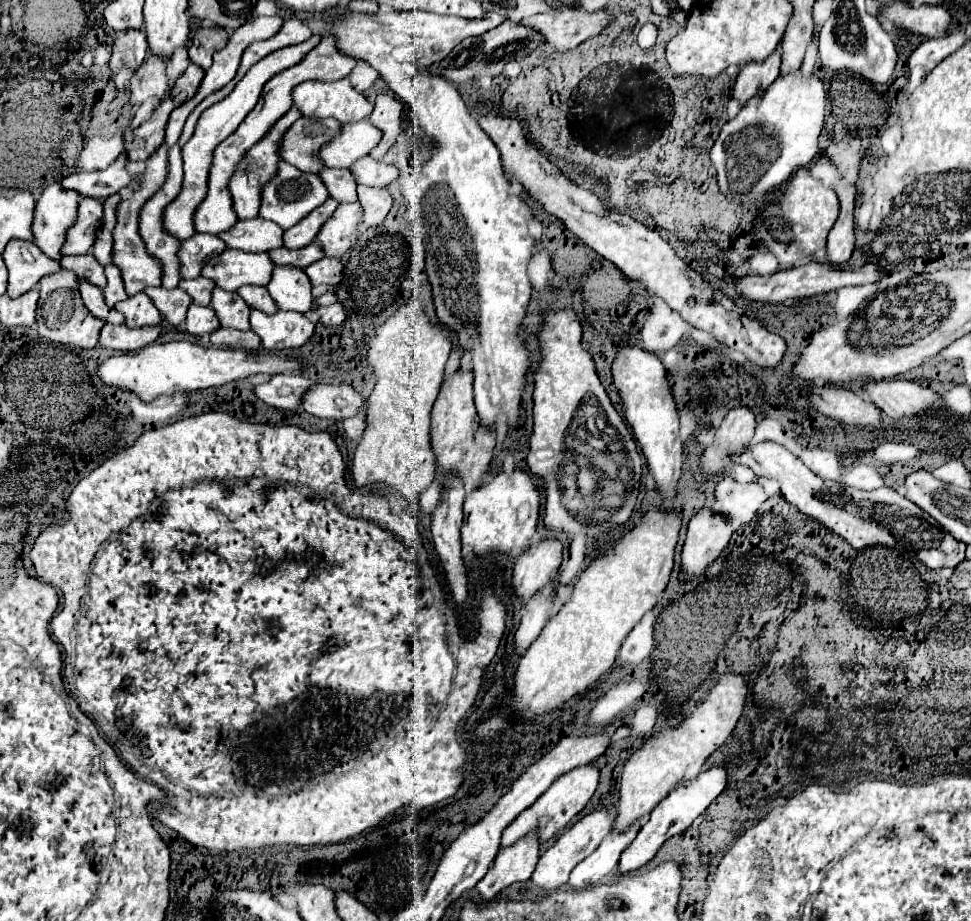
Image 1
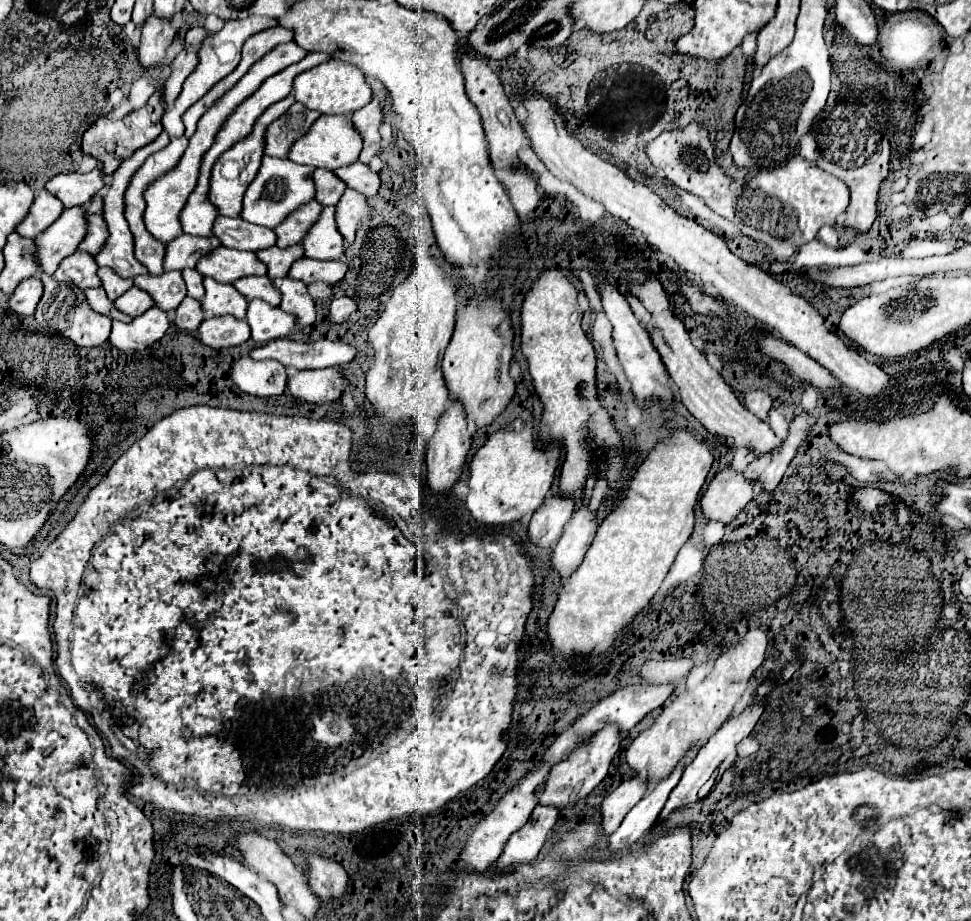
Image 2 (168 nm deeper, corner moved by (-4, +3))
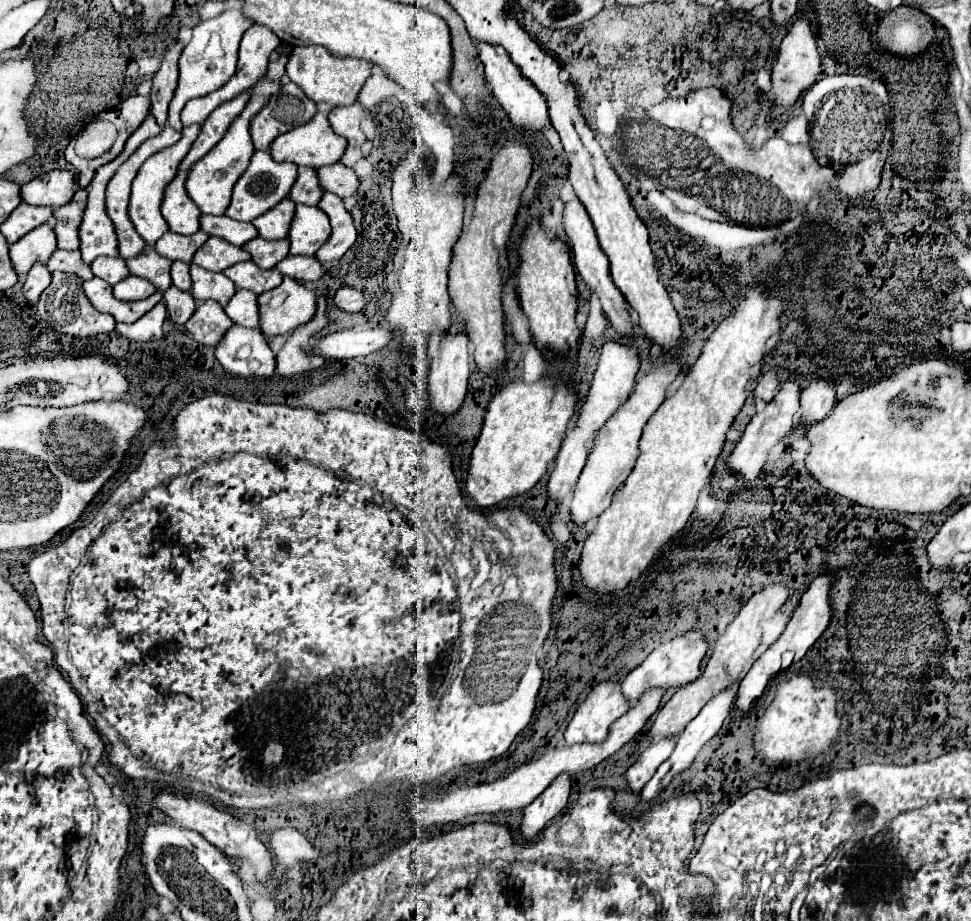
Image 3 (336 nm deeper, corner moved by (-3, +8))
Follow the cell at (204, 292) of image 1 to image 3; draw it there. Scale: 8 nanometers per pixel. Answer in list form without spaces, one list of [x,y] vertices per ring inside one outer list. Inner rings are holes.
[[[175,261],[171,267],[171,279],[173,285],[181,291],[189,291],[191,289],[191,275],[189,275],[189,265],[183,261]]]

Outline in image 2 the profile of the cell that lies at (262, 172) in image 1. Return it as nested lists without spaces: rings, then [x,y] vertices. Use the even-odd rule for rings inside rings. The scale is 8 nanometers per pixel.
[[[290,94],[290,96],[286,96],[284,100],[280,100],[280,102],[272,104],[272,106],[268,106],[268,108],[260,114],[260,118],[256,120],[254,130],[252,130],[246,138],[238,140],[230,150],[226,150],[226,152],[216,160],[216,164],[212,166],[208,200],[216,206],[216,210],[218,210],[220,216],[233,218],[240,216],[240,212],[242,212],[242,196],[244,196],[248,184],[254,180],[254,176],[256,176],[256,172],[258,172],[258,168],[260,168],[260,160],[262,160],[262,156],[264,156],[264,152],[262,152],[262,150],[264,150],[264,132],[266,132],[266,128],[268,128],[268,124],[270,124],[272,120],[276,120],[278,116],[282,116],[282,114],[290,108],[292,102],[294,102],[294,96]]]

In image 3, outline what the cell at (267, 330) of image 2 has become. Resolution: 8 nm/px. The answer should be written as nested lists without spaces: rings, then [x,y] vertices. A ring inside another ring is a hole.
[[[239,289],[233,299],[229,301],[225,313],[241,327],[257,329],[261,327],[261,315],[259,315],[259,303],[257,295],[247,289]]]

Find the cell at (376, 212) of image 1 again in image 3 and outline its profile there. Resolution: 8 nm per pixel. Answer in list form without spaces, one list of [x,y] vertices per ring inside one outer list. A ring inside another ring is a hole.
[[[325,193],[323,199],[317,205],[319,209],[323,209],[329,215],[331,221],[331,239],[317,251],[317,259],[321,259],[323,263],[333,263],[339,261],[343,257],[343,253],[355,243],[357,239],[357,231],[353,227],[353,219],[351,213],[345,209],[343,199],[339,195],[333,193]]]

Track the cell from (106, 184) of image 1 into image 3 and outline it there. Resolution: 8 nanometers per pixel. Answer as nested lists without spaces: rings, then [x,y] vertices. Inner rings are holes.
[[[55,169],[45,175],[35,177],[33,181],[21,187],[21,197],[25,203],[31,205],[65,205],[75,195],[77,185],[77,171],[69,169]]]

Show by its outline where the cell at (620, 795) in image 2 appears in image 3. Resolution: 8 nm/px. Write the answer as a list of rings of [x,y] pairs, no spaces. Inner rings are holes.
[[[659,739],[659,743],[651,743],[649,749],[645,749],[639,755],[639,759],[625,773],[629,793],[639,795],[639,791],[655,775],[657,767],[673,753],[673,747],[675,747],[675,739]]]

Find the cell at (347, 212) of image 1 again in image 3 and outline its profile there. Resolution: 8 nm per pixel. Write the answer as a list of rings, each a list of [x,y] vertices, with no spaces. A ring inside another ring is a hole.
[[[299,205],[291,223],[289,241],[291,255],[315,255],[315,251],[331,237],[331,225],[327,215],[319,207]]]

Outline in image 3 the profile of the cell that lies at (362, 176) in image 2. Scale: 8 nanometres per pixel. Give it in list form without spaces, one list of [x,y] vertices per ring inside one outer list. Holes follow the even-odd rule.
[[[333,163],[333,165],[327,165],[327,167],[319,167],[317,175],[319,175],[319,183],[323,183],[325,191],[331,191],[331,193],[335,193],[343,199],[355,197],[357,191],[359,191],[357,173],[343,163]]]

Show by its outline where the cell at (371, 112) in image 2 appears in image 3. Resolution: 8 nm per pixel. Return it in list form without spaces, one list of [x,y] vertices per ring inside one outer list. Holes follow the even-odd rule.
[[[353,103],[347,107],[335,107],[329,115],[329,123],[331,123],[333,131],[343,135],[349,141],[347,151],[341,159],[341,163],[345,163],[347,167],[353,167],[363,157],[361,145],[367,141],[367,137],[361,131],[361,121],[365,117],[367,117],[367,111],[359,103]]]

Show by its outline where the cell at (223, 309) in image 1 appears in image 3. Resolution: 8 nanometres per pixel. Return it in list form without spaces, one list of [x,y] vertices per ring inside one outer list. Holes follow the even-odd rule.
[[[191,265],[191,277],[193,277],[191,295],[195,297],[197,303],[213,299],[221,307],[225,307],[231,301],[231,295],[235,295],[237,291],[235,283],[231,283],[231,279],[227,279],[223,273],[213,273]]]

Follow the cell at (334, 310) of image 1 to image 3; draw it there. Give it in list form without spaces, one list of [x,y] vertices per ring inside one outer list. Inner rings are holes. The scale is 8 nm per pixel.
[[[343,287],[333,297],[333,303],[337,309],[341,309],[345,313],[357,313],[363,309],[363,293],[353,287]]]

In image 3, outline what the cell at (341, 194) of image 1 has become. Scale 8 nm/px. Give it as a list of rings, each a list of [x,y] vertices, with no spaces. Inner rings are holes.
[[[299,167],[297,173],[297,181],[289,193],[291,199],[295,199],[295,203],[303,203],[303,205],[317,205],[323,197],[323,187],[319,183],[317,171],[313,167]]]

